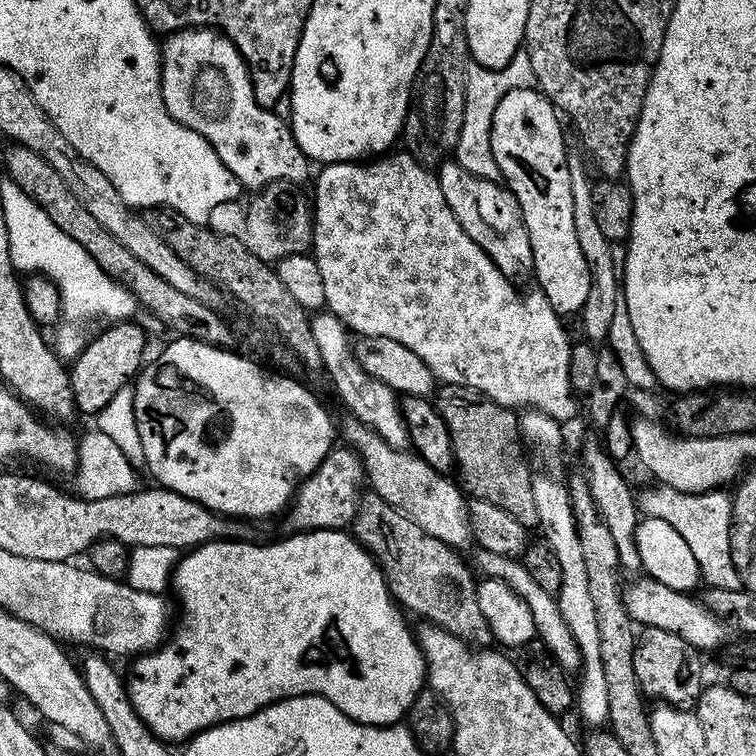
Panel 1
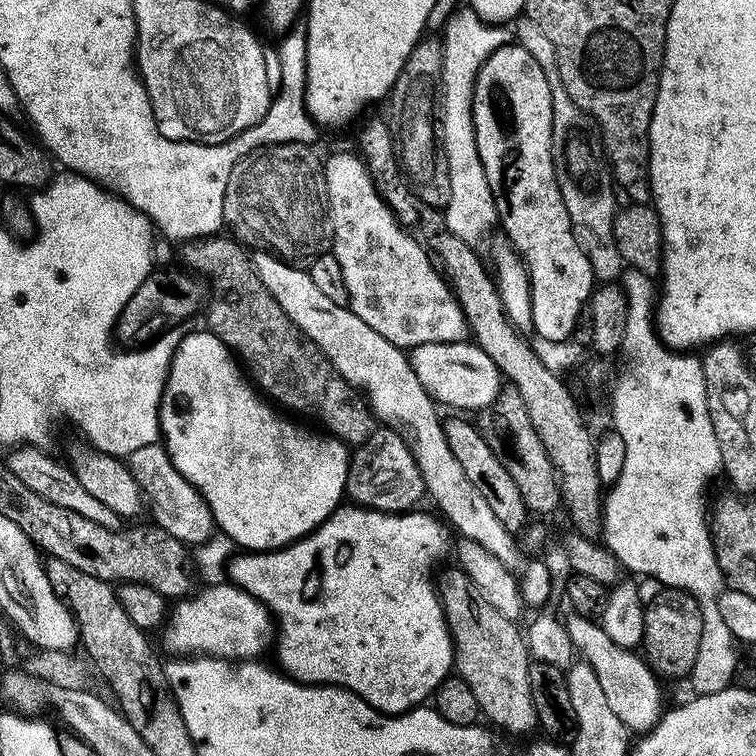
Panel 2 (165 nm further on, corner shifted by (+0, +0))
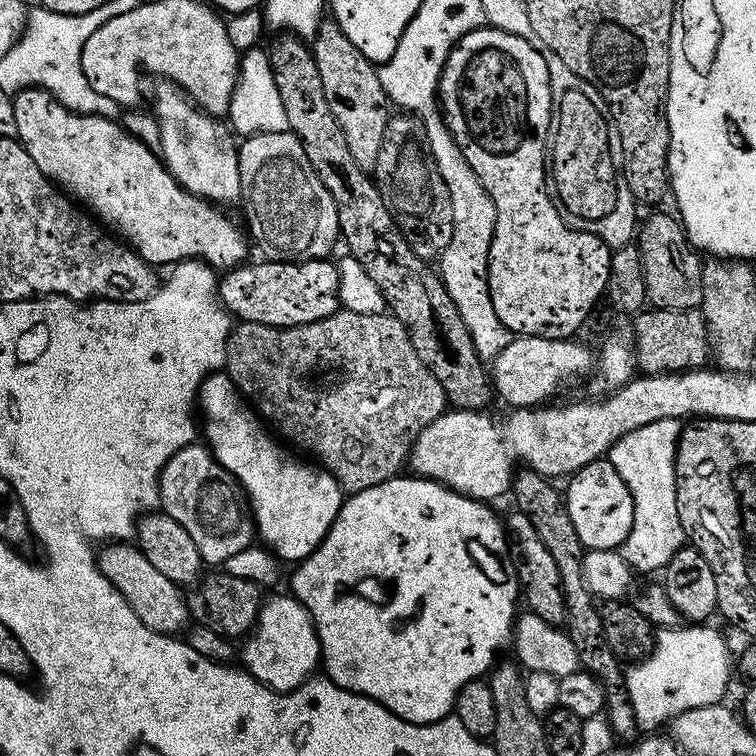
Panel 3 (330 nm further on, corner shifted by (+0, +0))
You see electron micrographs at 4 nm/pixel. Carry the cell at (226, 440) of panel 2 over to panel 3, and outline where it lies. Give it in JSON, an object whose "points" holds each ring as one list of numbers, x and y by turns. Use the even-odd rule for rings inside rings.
{"points":[[221,370,208,374,204,383,200,385,198,408,199,411,204,411,202,436,205,438,203,437,203,439,211,449,212,456,217,463,226,469,239,487,244,489,252,511,255,531,260,531,261,538,265,540,261,541,281,561,299,562,304,560,326,538,340,505,346,499,345,493,342,491,340,483,329,472,321,470,315,463,307,464,306,461,291,456,283,448,285,445,265,427,261,417,250,407,249,401,241,396,237,381,232,381,226,373,227,371]]}

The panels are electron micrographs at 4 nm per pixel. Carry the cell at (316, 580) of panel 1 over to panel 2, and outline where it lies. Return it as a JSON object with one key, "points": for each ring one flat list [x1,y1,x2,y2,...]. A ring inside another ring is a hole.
{"points":[[341,506,301,540,295,540,292,544,286,544,282,548,273,548,270,552,245,551,243,554,233,555,229,560,226,569,227,579,242,591,249,592,258,602,265,604,278,625,278,631,274,636,274,652,276,648,277,660,275,663,285,676,290,676,293,680,300,681,301,684,331,684,334,688,344,688,365,700,372,708,377,708,379,712,399,714,421,707,427,701,424,699,427,696,429,699,435,693,438,685,453,671,452,635,448,633,448,625,444,622,444,607,440,605,440,594,434,583,434,572,432,576,432,567,447,552,449,555,449,529,435,515,433,515,434,517,427,516,424,512,416,511,420,510,409,510,397,514,379,512,373,508]]}

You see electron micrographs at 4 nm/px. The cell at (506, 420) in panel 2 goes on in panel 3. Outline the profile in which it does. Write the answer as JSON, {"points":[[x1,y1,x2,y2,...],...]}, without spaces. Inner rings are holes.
{"points":[[649,307,634,316,636,367,644,374,679,373,687,369,703,369,709,363,710,356,706,351,706,333,704,316,699,310,666,310]]}

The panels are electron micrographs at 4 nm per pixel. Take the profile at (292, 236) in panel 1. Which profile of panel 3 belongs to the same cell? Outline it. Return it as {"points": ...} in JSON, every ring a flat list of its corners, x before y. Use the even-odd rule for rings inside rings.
{"points":[[289,130,282,133,258,133,247,137,239,145,238,174,240,175,240,194,244,212,248,215,248,228,256,240,261,240,272,251,273,257,284,262,302,260,322,260,331,257,332,247,341,239,338,226,338,210,330,190,322,186,322,178,310,166,302,142]]}

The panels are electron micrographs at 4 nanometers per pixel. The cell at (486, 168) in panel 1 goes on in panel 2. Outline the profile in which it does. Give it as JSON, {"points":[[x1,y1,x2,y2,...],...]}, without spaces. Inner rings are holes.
{"points":[[467,6,457,8,442,29,442,107,438,115,444,138,444,153,450,166,450,202,442,211,450,231,474,249,481,247,480,243,487,238,492,224,494,228,498,220,496,199,490,190,490,182,486,182,482,158,478,158,478,142,474,134,472,113,474,82,482,62,486,62,486,58,490,58,494,50,509,43,509,40,510,32,505,25,487,24,475,10]]}

